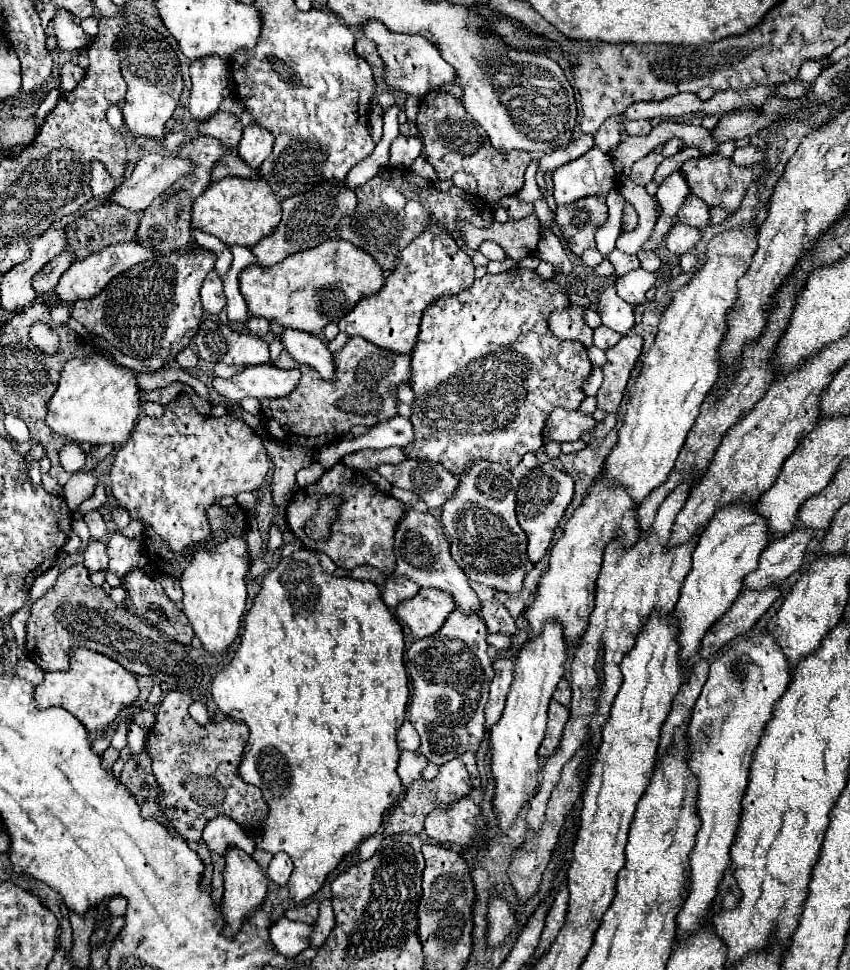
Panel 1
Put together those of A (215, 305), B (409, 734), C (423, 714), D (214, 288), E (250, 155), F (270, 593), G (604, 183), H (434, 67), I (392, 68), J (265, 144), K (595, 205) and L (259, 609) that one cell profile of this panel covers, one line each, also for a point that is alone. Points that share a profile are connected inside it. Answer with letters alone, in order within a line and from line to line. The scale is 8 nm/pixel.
A D
B
C
E J
F L
G
H I
K

